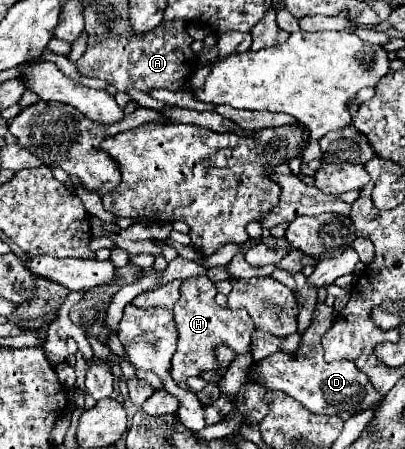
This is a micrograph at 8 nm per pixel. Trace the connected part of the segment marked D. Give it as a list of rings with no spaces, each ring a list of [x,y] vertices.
[[[320,288],[314,322],[302,334],[300,348],[294,354],[274,352],[272,356],[260,360],[260,368],[254,378],[256,382],[264,384],[268,390],[282,390],[290,394],[294,400],[298,400],[302,406],[306,406],[314,414],[336,414],[348,420],[350,416],[362,410],[370,410],[374,404],[382,400],[382,396],[380,392],[376,392],[370,378],[356,366],[356,362],[350,362],[350,360],[324,362],[322,344],[320,344],[320,328],[330,328],[334,320],[332,318],[334,310],[324,304],[324,298],[326,298],[326,290]]]

